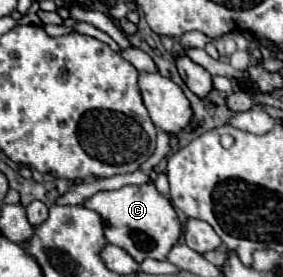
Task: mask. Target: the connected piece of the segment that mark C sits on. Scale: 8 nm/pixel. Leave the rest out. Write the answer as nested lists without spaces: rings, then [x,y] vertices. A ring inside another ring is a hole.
[[[153,183],[145,185],[127,185],[117,191],[99,191],[91,199],[83,203],[93,211],[105,217],[105,237],[109,243],[125,249],[135,261],[143,261],[147,257],[163,261],[173,245],[179,243],[181,223],[177,219],[171,201],[163,197]]]

